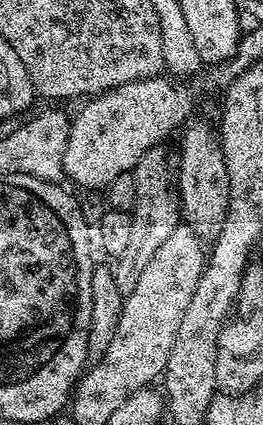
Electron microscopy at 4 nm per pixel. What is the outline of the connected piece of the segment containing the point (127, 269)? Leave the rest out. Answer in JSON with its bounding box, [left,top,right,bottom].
[114,146,182,293]

